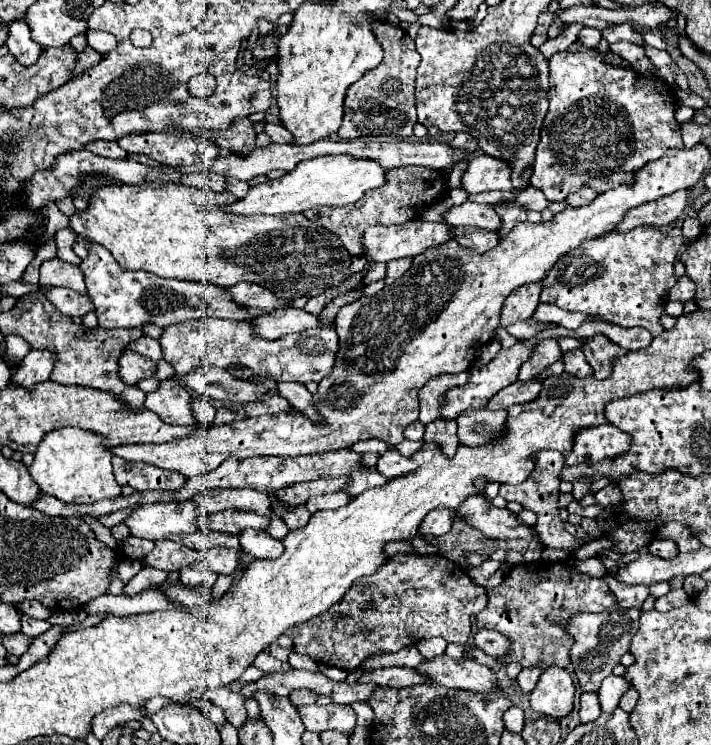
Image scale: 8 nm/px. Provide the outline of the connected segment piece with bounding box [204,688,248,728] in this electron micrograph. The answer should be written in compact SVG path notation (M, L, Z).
M216 688L216 690L208 690L204 694L204 698L208 698L210 702L214 702L216 706L220 706L228 718L228 722L234 728L242 728L244 722L248 720L246 714L246 696L244 694L234 694L228 688Z

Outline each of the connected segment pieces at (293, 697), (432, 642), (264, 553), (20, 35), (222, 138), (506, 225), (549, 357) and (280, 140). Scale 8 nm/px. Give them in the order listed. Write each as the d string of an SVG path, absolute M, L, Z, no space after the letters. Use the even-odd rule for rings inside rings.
M294 690L290 696L290 702L298 708L298 706L306 706L306 704L314 704L316 700L318 700L318 696L316 694L312 694L312 692L308 692L308 690Z
M428 638L428 640L424 640L424 642L418 642L416 648L418 648L418 652L420 652L424 658L432 658L432 656L444 654L446 642L444 642L442 638Z
M248 530L248 534L244 534L244 538L238 538L240 546L244 552L252 554L254 558L280 558L284 552L284 544L282 540L272 538L268 532L264 530Z
M12 22L12 26L10 26L10 36L8 36L6 46L8 46L10 54L12 54L22 66L32 66L32 64L38 60L40 52L42 52L42 48L40 48L36 42L32 42L32 38L30 38L30 34L28 34L26 22Z
M236 118L228 130L220 130L220 132L210 132L208 134L210 140L214 140L220 148L228 148L234 152L242 152L244 148L254 150L254 140L256 134L252 130L252 122L248 118Z
M500 200L496 206L494 206L496 214L500 216L500 228L498 228L498 236L500 240L508 236L508 232L518 224L518 222L524 222L526 220L526 208L524 206L518 206L518 204L508 204L508 200Z
M548 338L548 344L538 344L536 350L530 354L530 358L522 364L518 380L536 380L536 376L550 364L562 358L562 350L558 344L558 338Z
M264 124L264 132L270 136L270 140L274 144L292 144L292 136L288 136L288 130L284 130L284 126L280 124Z

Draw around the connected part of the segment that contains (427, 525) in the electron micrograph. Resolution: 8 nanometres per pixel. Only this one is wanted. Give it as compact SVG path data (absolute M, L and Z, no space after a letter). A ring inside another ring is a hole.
M436 508L436 510L432 510L432 512L428 512L428 514L424 516L424 520L420 522L418 532L420 532L422 536L430 534L430 536L440 538L440 536L444 536L444 534L450 532L452 516L454 516L454 514L452 514L448 508Z

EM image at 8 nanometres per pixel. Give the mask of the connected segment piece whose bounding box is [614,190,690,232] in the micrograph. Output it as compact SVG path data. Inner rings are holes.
M678 190L676 194L658 198L656 202L646 202L644 206L636 206L624 214L620 224L614 228L614 232L630 232L638 226L668 226L674 220L678 220L688 204L690 192Z

